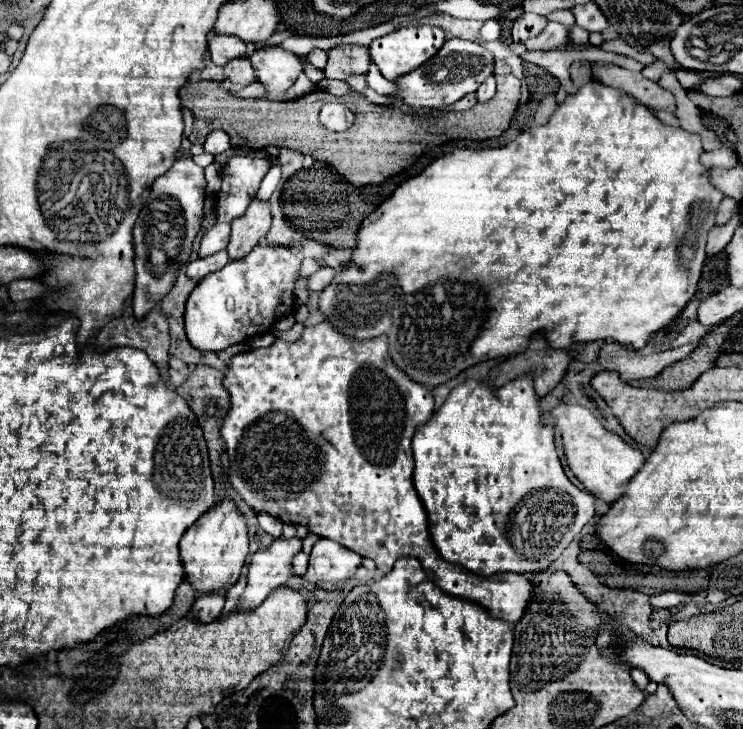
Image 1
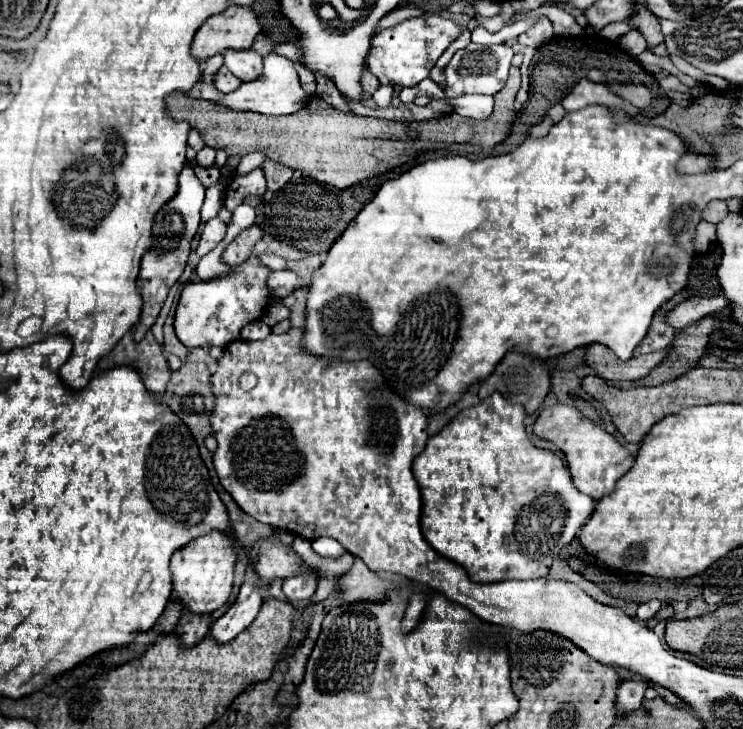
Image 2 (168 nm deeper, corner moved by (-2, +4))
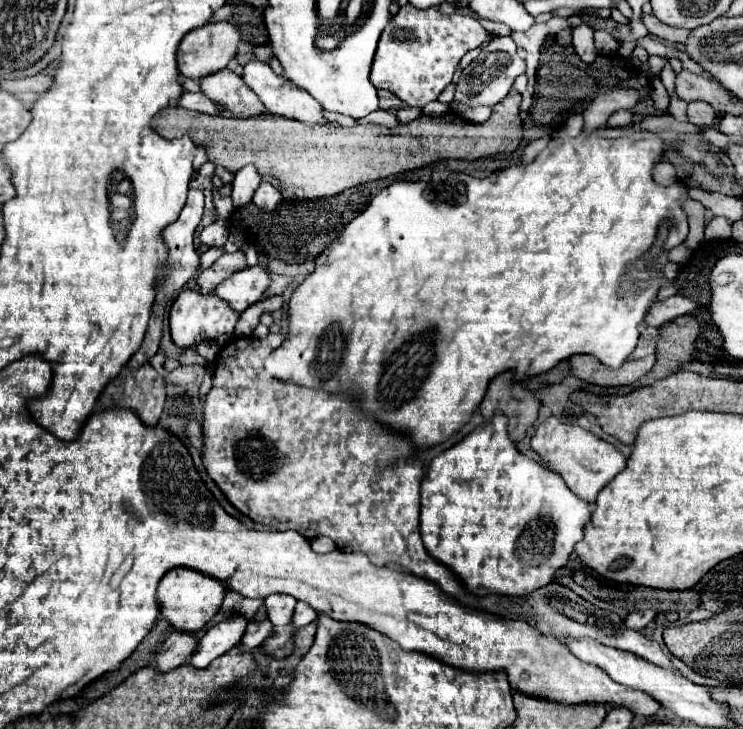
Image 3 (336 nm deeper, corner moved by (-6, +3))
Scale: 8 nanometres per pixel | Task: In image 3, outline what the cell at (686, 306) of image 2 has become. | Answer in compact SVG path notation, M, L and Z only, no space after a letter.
M672 295L672 297L664 299L664 301L658 301L656 299L650 305L644 321L650 327L658 327L658 325L664 325L664 323L680 317L680 315L692 313L694 309L696 309L696 303L694 301L690 301L690 299L682 297L682 295Z

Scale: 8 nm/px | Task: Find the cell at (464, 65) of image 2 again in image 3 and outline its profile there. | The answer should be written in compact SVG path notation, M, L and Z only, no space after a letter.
M496 37L494 41L488 43L486 61L476 59L462 71L460 81L456 85L454 101L450 103L450 109L458 111L460 105L464 105L464 107L480 107L480 105L492 107L510 93L510 87L512 87L514 79L522 73L526 73L526 63L516 53L516 43L512 41L512 37Z

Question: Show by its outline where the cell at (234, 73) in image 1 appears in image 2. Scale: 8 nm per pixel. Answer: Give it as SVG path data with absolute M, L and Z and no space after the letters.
M220 68L218 72L216 72L216 80L214 80L214 86L218 88L218 90L222 90L222 92L234 92L238 86L242 84L242 80L240 78L236 78L232 72L228 72L228 68Z

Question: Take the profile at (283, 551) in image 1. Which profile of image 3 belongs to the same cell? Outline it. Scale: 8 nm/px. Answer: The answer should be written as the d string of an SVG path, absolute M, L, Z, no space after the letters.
M230 617L214 627L210 627L204 637L198 641L198 647L194 649L192 657L188 659L188 665L196 665L196 669L204 669L208 663L212 663L216 657L230 651L234 645L240 643L244 631L246 631L248 619L246 617Z

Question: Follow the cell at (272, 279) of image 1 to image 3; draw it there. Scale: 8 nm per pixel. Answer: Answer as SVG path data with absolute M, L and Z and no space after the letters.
M184 289L176 297L176 301L172 303L172 309L170 309L170 335L172 335L172 341L178 347L194 347L194 345L198 345L202 341L216 339L216 337L220 337L224 333L232 335L238 317L240 315L236 311L232 311L228 307L228 303L222 301L220 297L216 297L216 295L202 295L198 291Z

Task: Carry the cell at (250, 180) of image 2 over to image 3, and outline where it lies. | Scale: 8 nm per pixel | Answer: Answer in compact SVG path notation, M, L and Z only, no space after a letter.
M262 183L260 187L258 187L258 191L256 191L256 195L254 195L254 205L256 207L260 207L262 211L274 211L276 207L278 207L278 203L282 201L282 193L274 187L274 185L270 185L270 183Z

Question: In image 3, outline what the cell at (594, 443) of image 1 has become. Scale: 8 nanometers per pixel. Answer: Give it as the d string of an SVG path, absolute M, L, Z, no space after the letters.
M548 417L536 429L530 447L540 455L544 467L558 473L566 481L568 489L588 503L594 503L596 495L626 467L624 455L614 445L598 439L578 425L560 423L556 417Z

